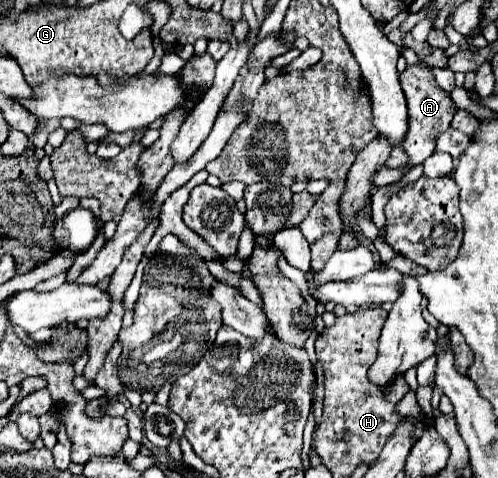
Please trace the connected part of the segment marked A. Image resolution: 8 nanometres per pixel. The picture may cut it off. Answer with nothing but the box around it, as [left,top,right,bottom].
[399,61,457,165]

